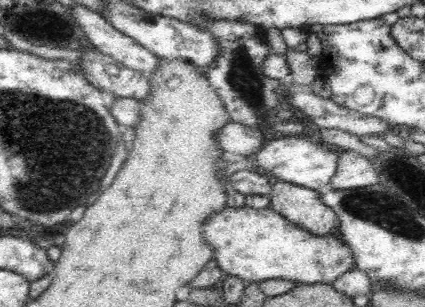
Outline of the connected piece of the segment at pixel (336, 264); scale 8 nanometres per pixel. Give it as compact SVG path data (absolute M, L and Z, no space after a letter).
M228 206L210 215L203 224L202 238L213 248L213 259L218 263L224 274L237 276L250 283L260 283L265 280L284 279L296 281L297 284L331 284L345 272L355 268L355 260L342 236L320 237L286 220L278 211L269 206L263 209L241 206Z

